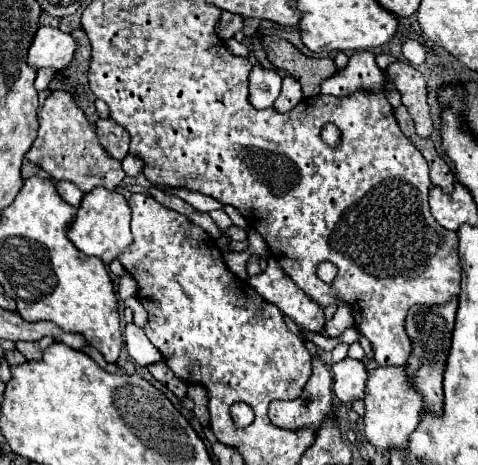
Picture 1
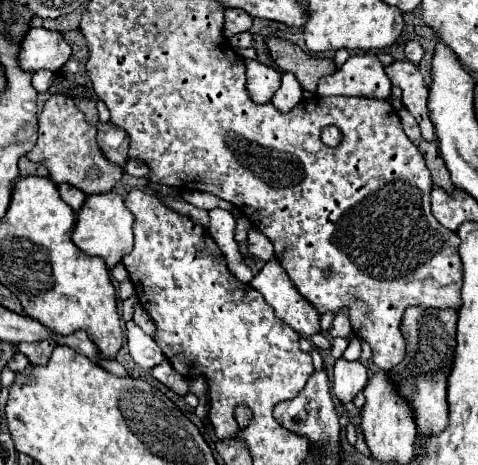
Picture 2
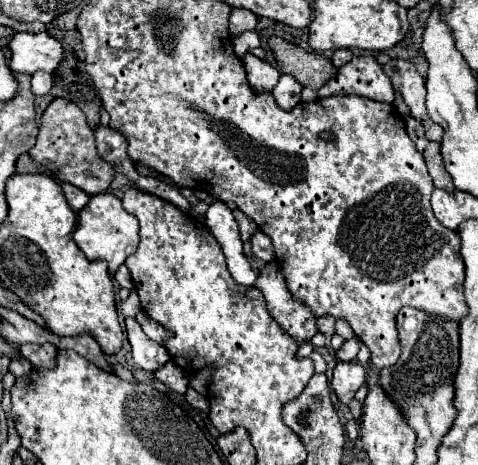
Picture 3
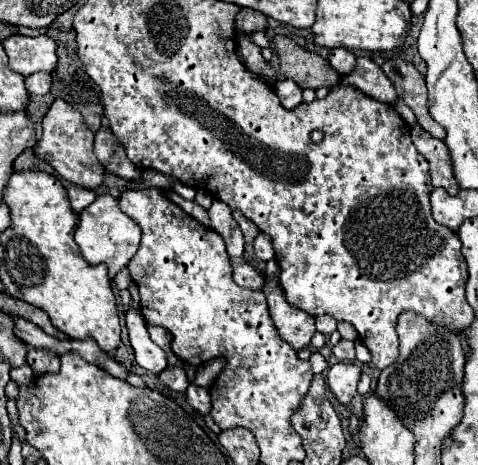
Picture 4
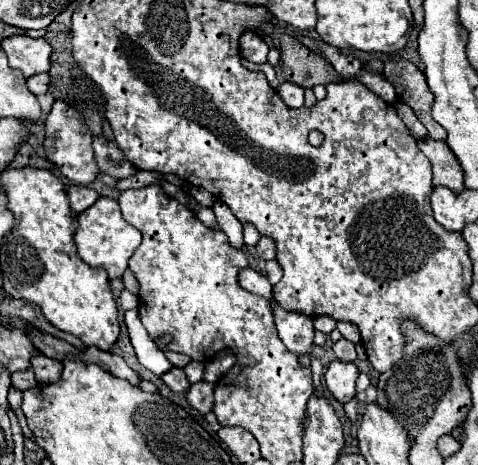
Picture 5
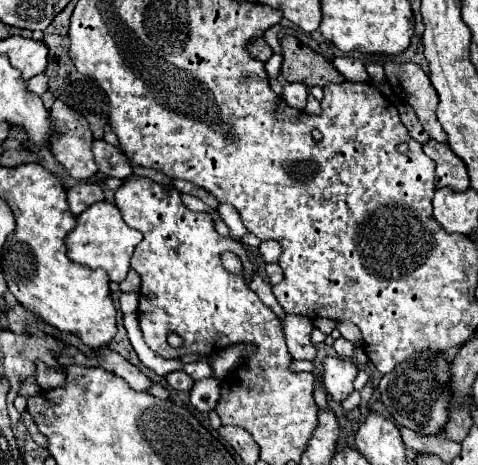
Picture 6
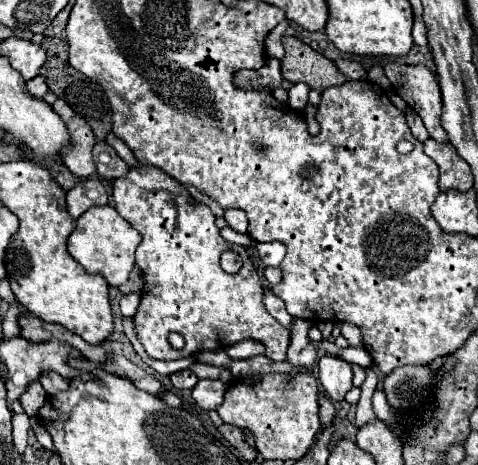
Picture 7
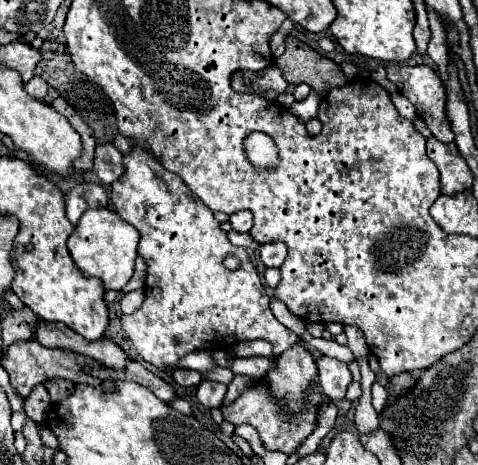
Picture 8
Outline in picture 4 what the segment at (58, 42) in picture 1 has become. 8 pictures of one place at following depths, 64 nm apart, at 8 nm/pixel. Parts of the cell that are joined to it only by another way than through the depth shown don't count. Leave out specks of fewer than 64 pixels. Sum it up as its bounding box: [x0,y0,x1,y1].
[4,34,58,76]

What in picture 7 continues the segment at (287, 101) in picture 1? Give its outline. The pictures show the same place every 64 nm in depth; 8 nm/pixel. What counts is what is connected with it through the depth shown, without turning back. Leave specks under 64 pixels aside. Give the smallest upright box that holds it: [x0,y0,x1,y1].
[288,84,310,110]

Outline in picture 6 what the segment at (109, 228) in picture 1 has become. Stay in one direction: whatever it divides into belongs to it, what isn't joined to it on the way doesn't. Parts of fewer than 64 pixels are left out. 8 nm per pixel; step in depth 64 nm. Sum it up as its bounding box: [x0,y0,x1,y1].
[68,200,142,282]

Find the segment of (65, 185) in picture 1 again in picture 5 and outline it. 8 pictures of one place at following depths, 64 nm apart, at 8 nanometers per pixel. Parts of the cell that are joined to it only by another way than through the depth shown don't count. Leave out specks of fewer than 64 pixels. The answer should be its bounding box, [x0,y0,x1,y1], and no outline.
[68,184,100,214]

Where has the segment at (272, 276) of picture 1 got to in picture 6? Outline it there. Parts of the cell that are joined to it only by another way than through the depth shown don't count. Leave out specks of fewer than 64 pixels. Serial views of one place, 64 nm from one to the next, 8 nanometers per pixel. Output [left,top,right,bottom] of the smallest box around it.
[282,314,316,360]

